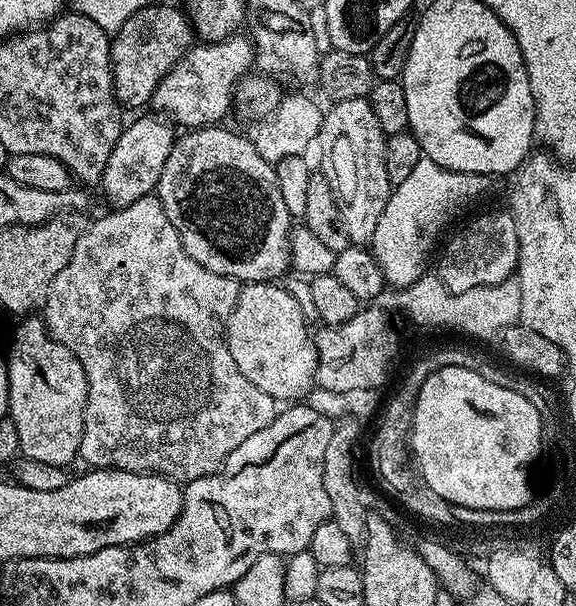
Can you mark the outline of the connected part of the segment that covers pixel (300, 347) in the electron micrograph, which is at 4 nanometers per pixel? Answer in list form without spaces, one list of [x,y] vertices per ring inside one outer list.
[[[276,282],[245,283],[234,310],[228,315],[224,334],[238,370],[277,402],[300,402],[316,383],[316,342],[304,321],[305,309],[294,302],[287,287]]]

